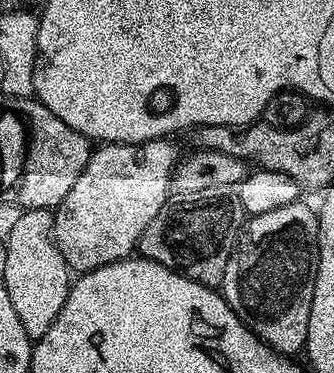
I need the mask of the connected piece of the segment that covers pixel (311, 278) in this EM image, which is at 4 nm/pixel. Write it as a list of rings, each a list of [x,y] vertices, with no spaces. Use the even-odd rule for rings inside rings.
[[[304,200],[283,204],[283,208],[275,208],[272,212],[252,215],[242,225],[223,272],[219,293],[225,297],[225,303],[241,317],[247,329],[255,332],[255,336],[277,354],[297,356],[305,349],[317,275],[317,216],[318,211],[314,207],[312,210]]]

